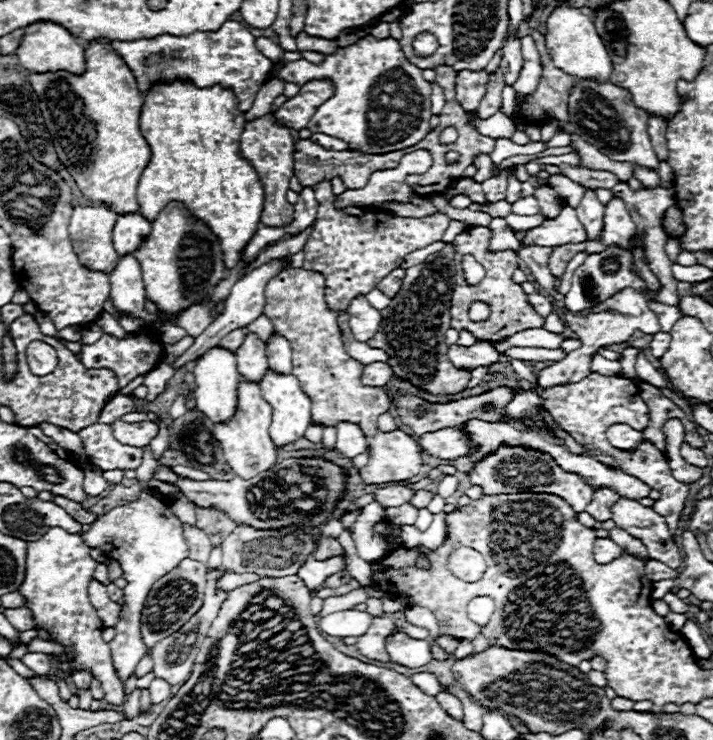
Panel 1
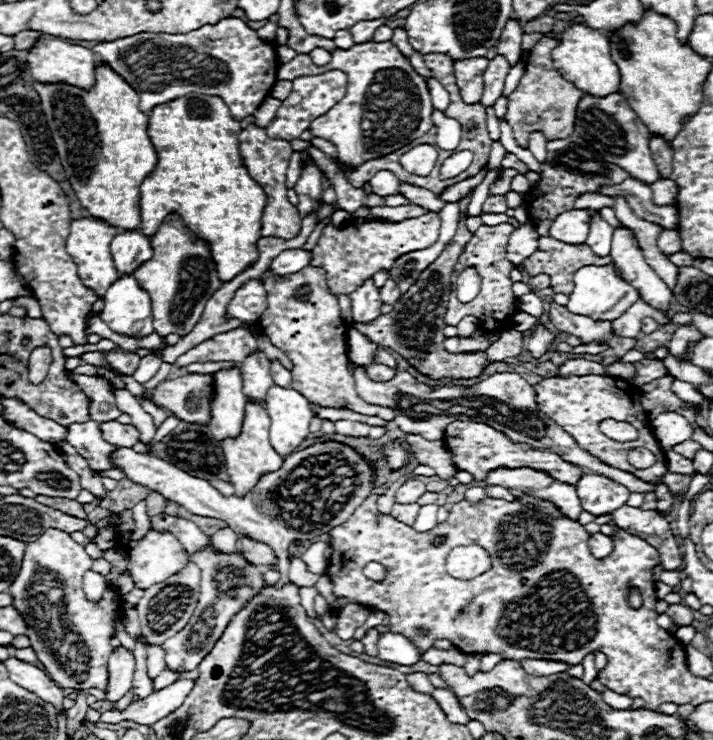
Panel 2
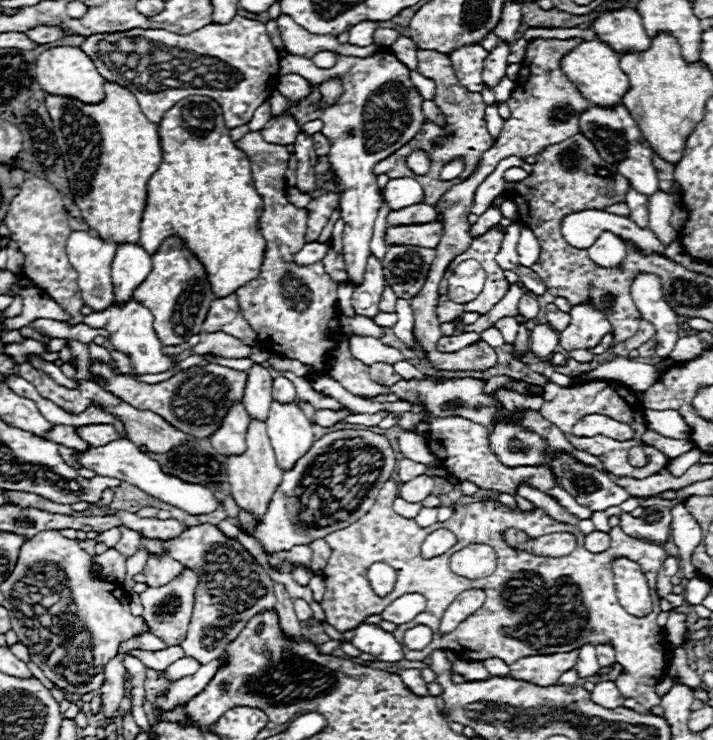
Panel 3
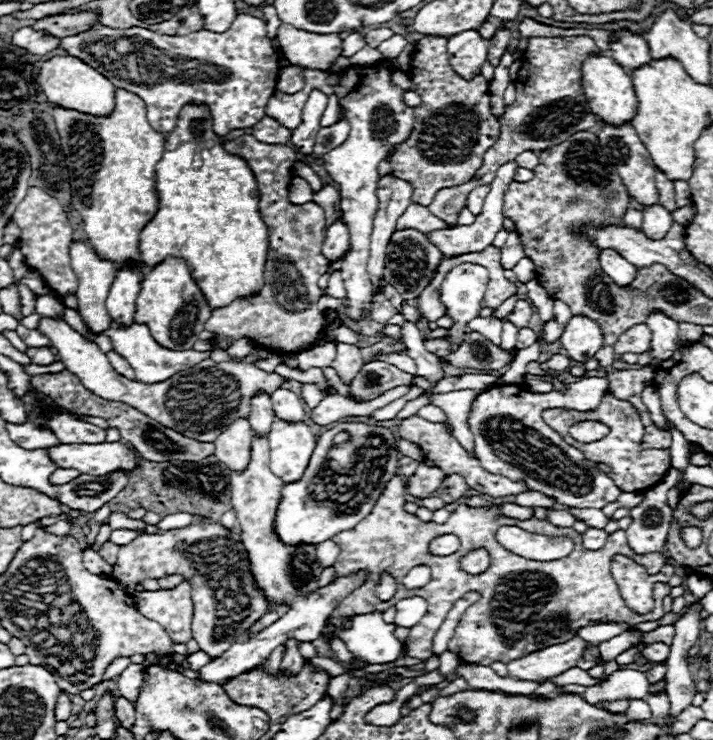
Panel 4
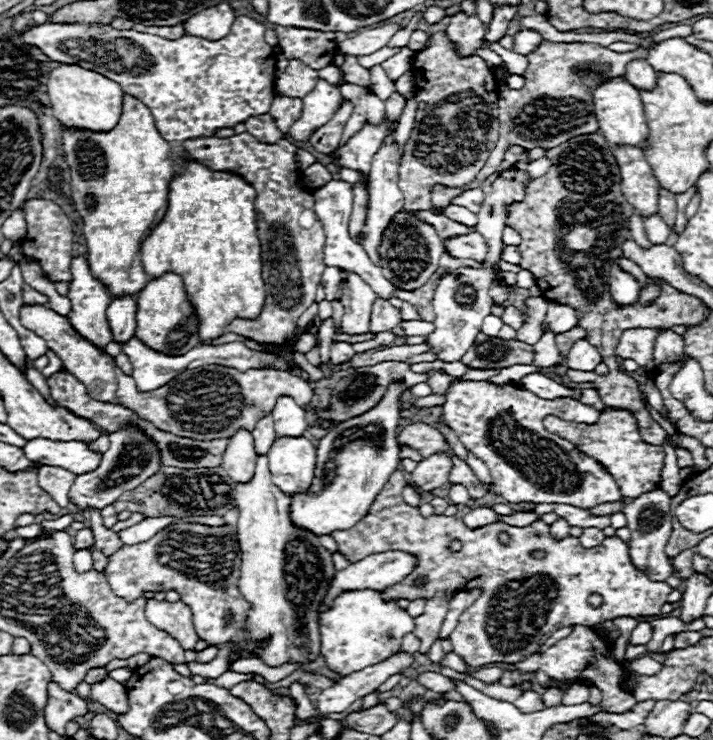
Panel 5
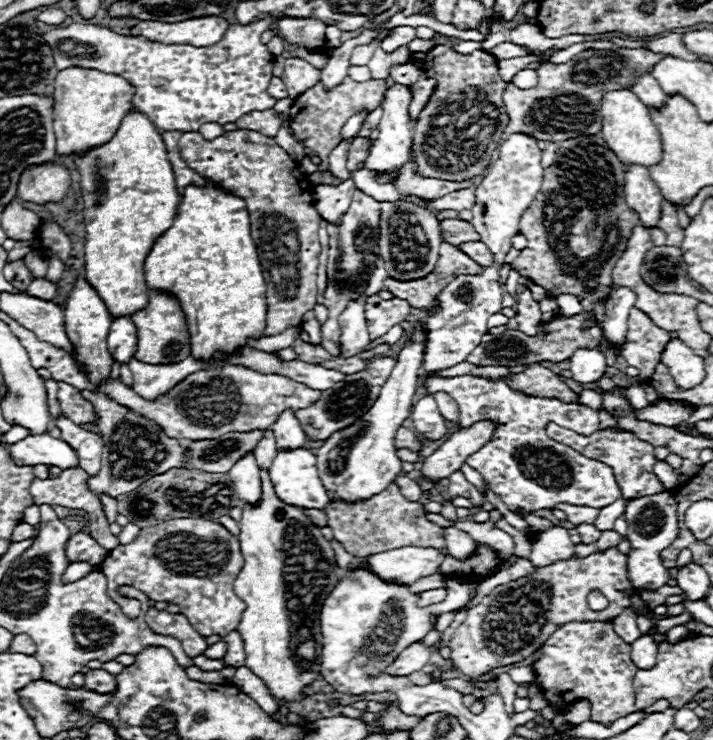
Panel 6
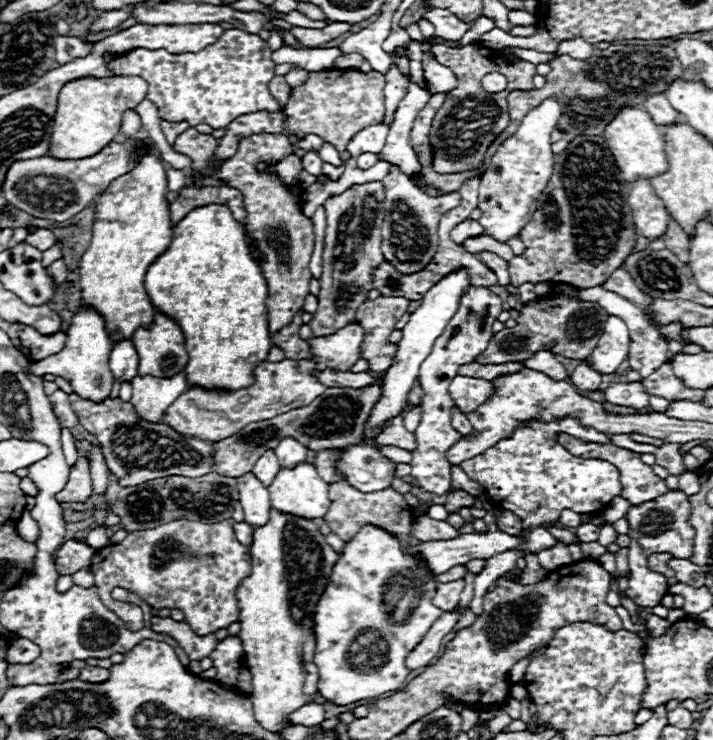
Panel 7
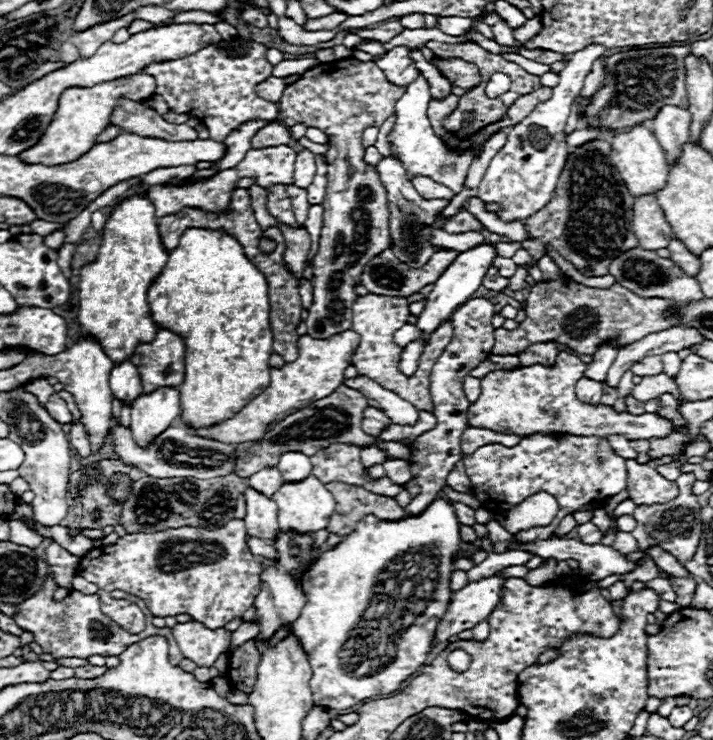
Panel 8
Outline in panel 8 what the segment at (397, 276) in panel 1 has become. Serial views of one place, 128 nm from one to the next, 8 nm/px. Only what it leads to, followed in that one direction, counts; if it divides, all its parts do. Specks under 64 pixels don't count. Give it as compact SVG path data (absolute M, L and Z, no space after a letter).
M418 293L406 298L400 296L376 296L376 294L366 294L366 296L358 296L356 302L352 304L352 330L358 332L360 336L360 344L356 348L356 354L352 356L352 366L356 366L358 376L366 376L372 378L374 382L380 382L380 386L394 390L396 394L400 394L400 398L412 402L418 410L428 410L434 412L434 402L430 396L430 370L436 364L436 360L440 358L440 352L444 352L444 348L448 346L448 342L452 340L452 324L444 322L431 335L429 343L424 347L422 356L418 360L418 370L412 376L404 376L398 368L400 356L402 356L402 348L396 346L394 342L394 332L398 328L402 328L406 324L406 316L408 316L408 304L425 299Z

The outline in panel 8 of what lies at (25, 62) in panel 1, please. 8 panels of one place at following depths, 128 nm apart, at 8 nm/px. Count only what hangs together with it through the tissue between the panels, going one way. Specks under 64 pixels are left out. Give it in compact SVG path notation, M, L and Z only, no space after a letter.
M134 74L112 82L102 82L92 88L68 88L60 96L56 118L52 118L48 130L44 130L40 142L24 150L24 154L18 154L18 158L28 164L46 164L46 166L72 162L74 158L78 158L80 154L86 154L94 146L94 138L104 130L100 126L108 126L110 114L118 98L146 100L154 94L154 90L156 90L156 80L150 74Z

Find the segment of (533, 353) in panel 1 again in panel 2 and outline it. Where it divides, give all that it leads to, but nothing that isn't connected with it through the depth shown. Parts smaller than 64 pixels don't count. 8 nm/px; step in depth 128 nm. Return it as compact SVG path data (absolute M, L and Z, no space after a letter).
M590 342L590 344L580 344L571 351L572 354L600 354L608 350L610 346L606 342Z

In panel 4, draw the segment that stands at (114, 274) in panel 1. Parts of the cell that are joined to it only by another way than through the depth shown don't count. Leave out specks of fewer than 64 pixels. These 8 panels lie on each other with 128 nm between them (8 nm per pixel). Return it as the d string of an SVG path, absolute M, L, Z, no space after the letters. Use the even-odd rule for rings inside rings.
M38 296L36 314L40 316L62 316L62 304L54 296ZM110 324L106 336L112 340L114 352L118 352L120 356L124 356L130 366L136 372L136 380L140 380L142 384L156 384L156 382L164 382L168 378L172 378L176 372L186 370L188 366L196 366L202 360L210 358L210 352L198 352L198 350L166 350L160 344L154 342L154 338L150 336L148 326L144 324L132 324L132 326L118 326L118 324Z

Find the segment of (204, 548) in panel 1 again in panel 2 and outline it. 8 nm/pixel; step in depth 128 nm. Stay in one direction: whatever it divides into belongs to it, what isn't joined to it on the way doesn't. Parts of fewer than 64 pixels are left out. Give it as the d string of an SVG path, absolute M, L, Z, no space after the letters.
M158 514L152 518L152 528L154 530L168 530L168 532L176 534L176 538L180 538L182 546L188 552L196 552L198 548L206 546L206 542L208 542L208 536L194 522L178 518L178 516Z

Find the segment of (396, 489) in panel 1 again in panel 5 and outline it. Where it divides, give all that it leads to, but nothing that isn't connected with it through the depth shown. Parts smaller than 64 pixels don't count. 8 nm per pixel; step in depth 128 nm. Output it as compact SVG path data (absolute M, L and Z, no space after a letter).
M432 454L418 462L416 470L412 472L412 484L424 492L440 488L448 484L448 476L452 470L452 458L446 454Z

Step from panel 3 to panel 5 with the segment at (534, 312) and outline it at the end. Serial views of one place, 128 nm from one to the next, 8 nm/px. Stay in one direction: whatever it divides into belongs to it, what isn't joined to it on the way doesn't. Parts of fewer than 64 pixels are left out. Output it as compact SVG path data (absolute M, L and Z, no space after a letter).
M508 306L506 312L502 314L502 320L504 320L504 324L512 326L514 330L518 330L524 324L524 314L522 314L522 310L518 310L514 306Z

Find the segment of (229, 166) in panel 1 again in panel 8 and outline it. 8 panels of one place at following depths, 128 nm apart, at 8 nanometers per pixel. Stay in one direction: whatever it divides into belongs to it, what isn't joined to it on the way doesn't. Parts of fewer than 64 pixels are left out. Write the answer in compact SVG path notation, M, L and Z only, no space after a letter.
M188 228L180 236L180 244L170 252L162 274L148 290L148 302L154 322L178 334L186 344L186 378L180 384L180 420L186 428L208 428L216 422L232 418L256 394L270 384L270 300L264 274L244 256L242 246L222 230Z

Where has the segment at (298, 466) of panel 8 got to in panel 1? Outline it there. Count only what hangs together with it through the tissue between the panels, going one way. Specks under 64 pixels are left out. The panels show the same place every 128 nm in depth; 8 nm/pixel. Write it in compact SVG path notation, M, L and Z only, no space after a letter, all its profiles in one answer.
M272 334L272 340L266 346L266 354L268 354L270 370L276 370L278 374L290 374L292 372L292 350L290 350L288 340Z

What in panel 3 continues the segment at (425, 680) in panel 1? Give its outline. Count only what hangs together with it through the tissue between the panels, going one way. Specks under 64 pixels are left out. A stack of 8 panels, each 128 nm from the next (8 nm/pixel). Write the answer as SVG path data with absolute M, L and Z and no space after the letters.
M410 668L410 670L398 670L396 674L402 678L402 682L404 682L416 696L428 696L426 682L420 678L420 670L416 670L416 668Z

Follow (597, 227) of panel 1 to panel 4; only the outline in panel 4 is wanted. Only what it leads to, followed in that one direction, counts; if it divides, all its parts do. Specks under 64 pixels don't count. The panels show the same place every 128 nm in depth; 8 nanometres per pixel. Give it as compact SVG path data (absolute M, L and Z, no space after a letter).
M610 248L602 250L600 266L618 286L630 286L636 278L636 266L626 262L616 250L610 250Z

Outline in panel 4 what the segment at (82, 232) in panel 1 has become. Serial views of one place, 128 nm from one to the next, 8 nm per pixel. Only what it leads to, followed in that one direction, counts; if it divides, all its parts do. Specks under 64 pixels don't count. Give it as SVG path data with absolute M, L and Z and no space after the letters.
M72 242L70 244L70 262L72 262L72 270L78 276L78 290L76 290L76 300L78 300L78 314L82 316L84 324L88 326L88 330L92 334L102 334L108 330L108 322L110 316L106 312L106 298L110 292L110 286L114 282L114 274L116 274L116 266L108 260L100 260L96 256L96 252L82 242Z

